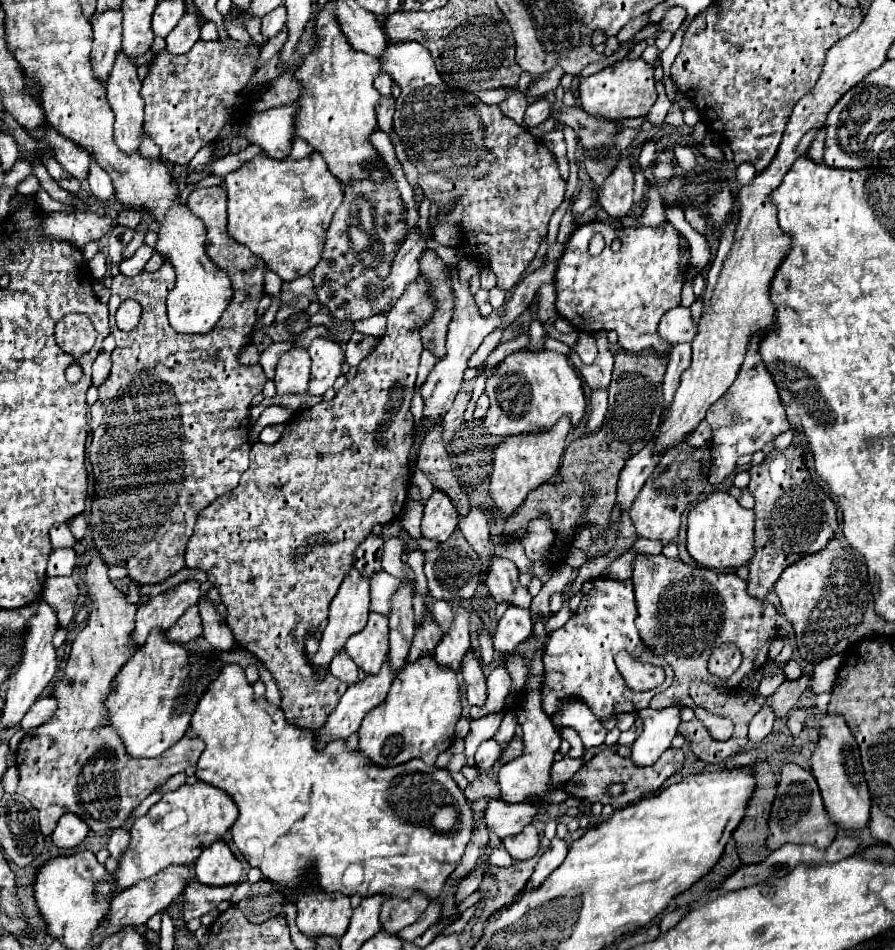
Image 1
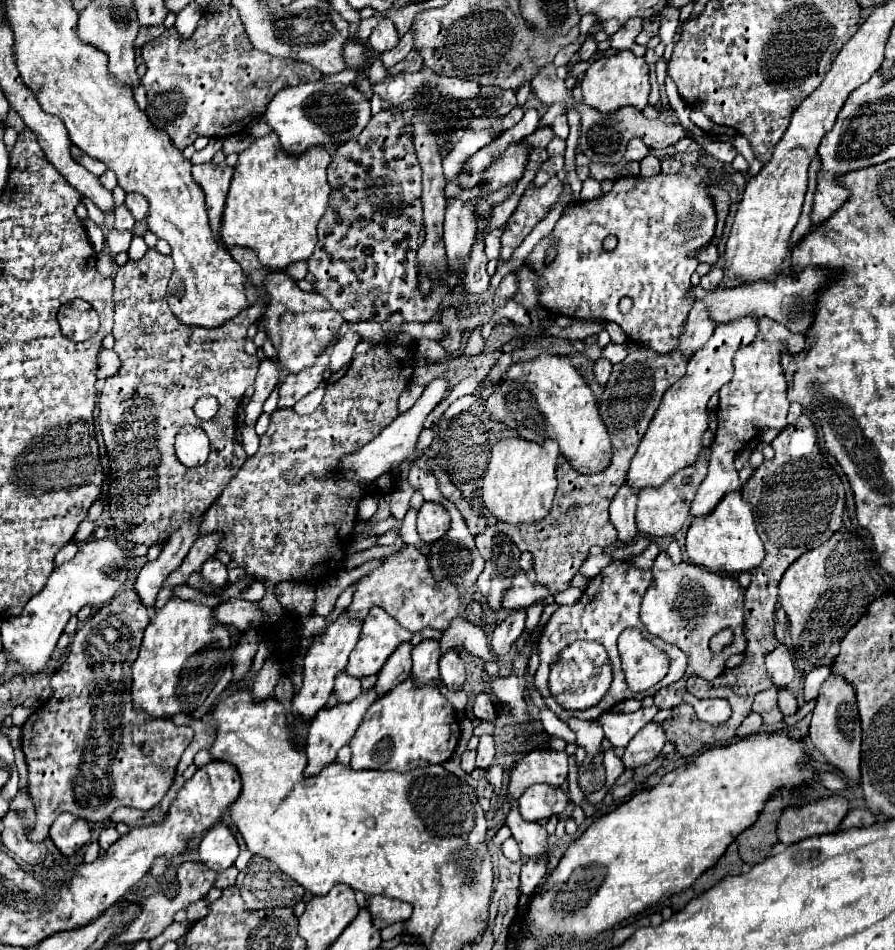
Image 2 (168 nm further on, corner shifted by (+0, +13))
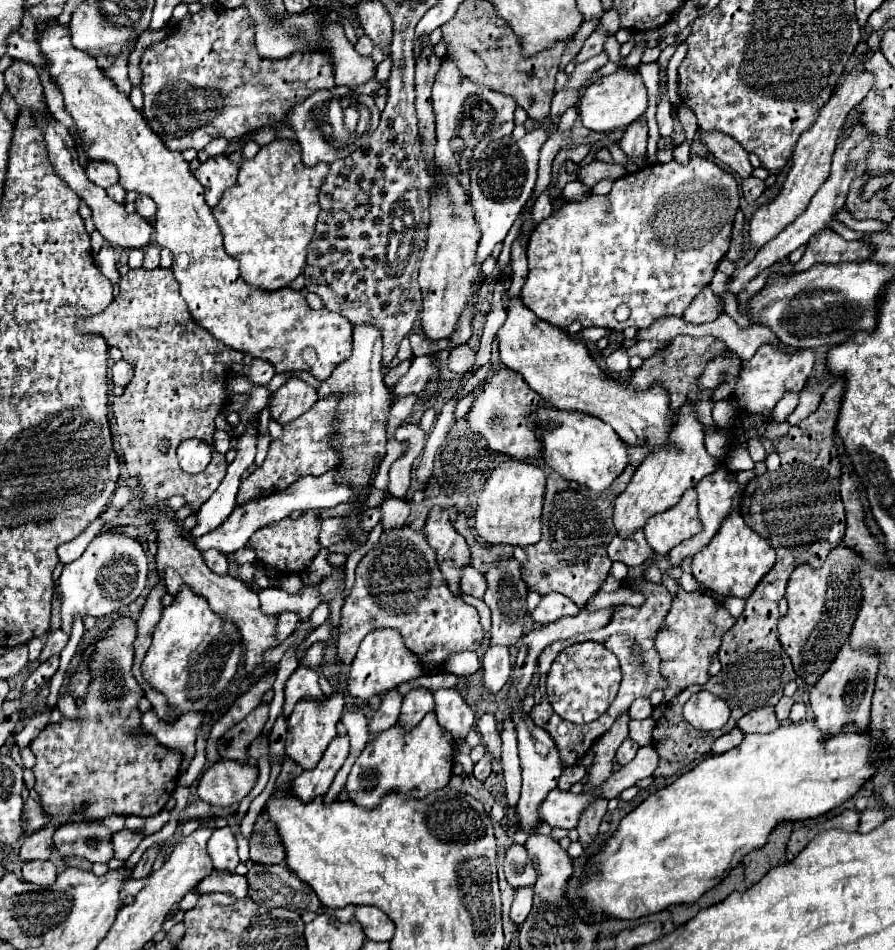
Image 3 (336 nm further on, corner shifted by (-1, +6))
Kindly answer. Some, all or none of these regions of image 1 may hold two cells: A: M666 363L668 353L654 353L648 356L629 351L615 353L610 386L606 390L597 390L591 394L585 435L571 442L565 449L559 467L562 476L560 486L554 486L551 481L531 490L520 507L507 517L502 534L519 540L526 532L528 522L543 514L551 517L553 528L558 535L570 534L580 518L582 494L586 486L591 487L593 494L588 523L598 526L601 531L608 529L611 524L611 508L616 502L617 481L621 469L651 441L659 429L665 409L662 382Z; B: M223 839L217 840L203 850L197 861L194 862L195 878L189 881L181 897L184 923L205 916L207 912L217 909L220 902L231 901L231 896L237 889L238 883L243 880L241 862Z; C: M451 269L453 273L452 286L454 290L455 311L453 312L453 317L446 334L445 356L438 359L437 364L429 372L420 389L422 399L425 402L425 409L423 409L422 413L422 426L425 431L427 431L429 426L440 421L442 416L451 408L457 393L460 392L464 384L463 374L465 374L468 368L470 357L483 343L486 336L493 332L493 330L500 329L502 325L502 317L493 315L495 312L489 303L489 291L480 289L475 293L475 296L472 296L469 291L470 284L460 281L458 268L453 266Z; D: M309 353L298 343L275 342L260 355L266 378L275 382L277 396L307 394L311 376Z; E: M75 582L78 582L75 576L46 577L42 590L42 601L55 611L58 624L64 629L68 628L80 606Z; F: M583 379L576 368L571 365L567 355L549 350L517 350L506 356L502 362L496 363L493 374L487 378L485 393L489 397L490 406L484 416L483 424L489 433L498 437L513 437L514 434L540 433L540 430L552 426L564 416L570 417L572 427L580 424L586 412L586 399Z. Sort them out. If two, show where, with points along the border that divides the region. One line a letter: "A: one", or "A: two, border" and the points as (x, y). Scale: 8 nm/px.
A: two, border (608, 389), (607, 409), (604, 419), (594, 432), (585, 435)
B: two, border (194, 878), (200, 883), (209, 885), (237, 884)
C: two, border (474, 296), (478, 311), (485, 317), (493, 315)
D: two, border (293, 344), (278, 359), (274, 369), (273, 380)
E: one
F: one

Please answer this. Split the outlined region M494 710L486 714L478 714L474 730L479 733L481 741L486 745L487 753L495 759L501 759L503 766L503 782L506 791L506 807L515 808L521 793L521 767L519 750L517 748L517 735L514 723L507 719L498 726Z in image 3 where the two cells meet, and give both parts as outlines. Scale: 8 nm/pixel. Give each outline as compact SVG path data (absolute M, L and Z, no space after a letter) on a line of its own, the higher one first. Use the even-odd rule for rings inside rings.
M494 710L486 714L478 714L474 730L479 733L481 741L486 745L487 753L495 759L501 759L501 731L496 722Z
M509 719L505 720L500 731L503 782L505 783L503 792L506 791L506 800L508 800L505 805L515 808L521 793L521 767L514 723Z

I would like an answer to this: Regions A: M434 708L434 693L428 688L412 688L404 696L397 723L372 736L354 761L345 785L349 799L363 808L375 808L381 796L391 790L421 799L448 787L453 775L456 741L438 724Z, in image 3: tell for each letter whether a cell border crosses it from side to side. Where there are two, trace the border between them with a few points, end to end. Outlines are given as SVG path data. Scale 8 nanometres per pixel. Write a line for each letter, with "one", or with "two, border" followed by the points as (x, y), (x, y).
A: two, border (432, 711), (429, 711), (409, 729), (396, 723)

